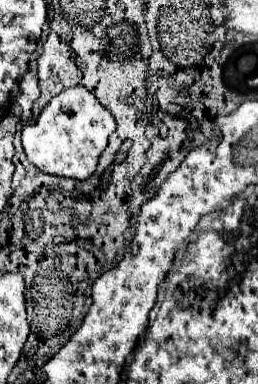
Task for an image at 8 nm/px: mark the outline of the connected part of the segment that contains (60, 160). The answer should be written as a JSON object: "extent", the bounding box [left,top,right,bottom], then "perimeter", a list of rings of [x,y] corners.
{"extent":[23,85,113,179],"perimeter":[[[75,85],[55,95],[55,99],[43,107],[39,119],[33,125],[27,123],[23,127],[23,151],[27,159],[43,173],[71,179],[89,179],[113,131],[113,115],[97,101],[89,89]]]}

